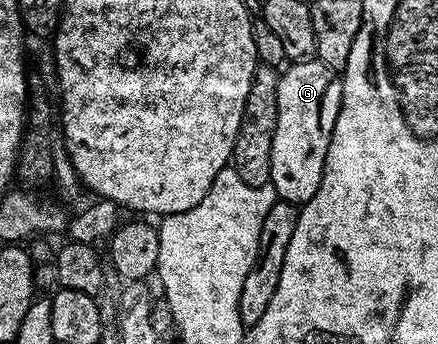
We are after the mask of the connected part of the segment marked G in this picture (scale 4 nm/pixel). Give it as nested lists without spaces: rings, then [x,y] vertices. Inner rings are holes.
[[[315,58],[293,62],[280,75],[278,125],[274,129],[274,145],[270,153],[270,169],[272,170],[270,182],[283,202],[303,205],[310,201],[310,197],[314,197],[314,193],[318,193],[318,185],[322,181],[322,173],[326,165],[326,149],[330,149],[330,137],[334,133],[334,121],[338,121],[338,109],[343,92],[344,84],[341,76]]]

